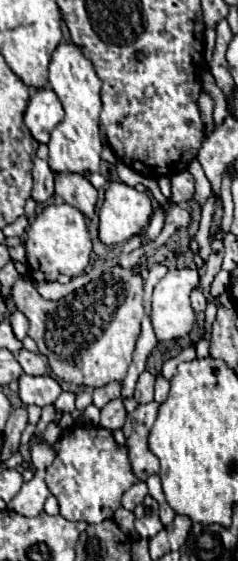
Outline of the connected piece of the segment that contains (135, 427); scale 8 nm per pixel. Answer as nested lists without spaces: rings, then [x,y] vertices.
[[[158,403],[138,405],[134,413],[128,413],[126,425],[122,427],[128,447],[128,459],[134,475],[140,481],[146,481],[150,475],[156,475],[160,465],[158,459],[148,449],[148,435],[158,417]]]

